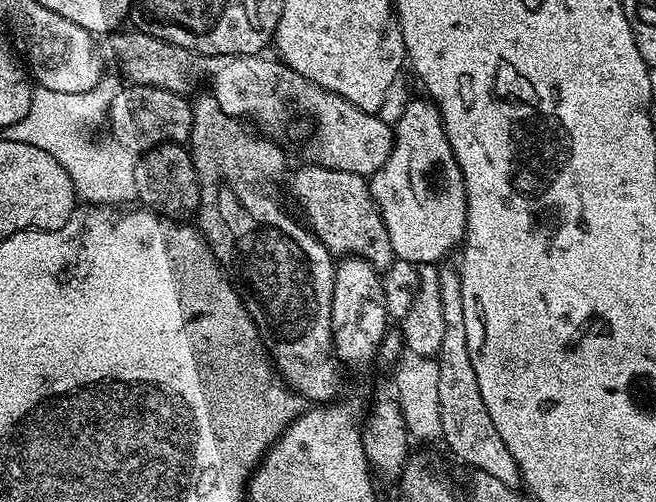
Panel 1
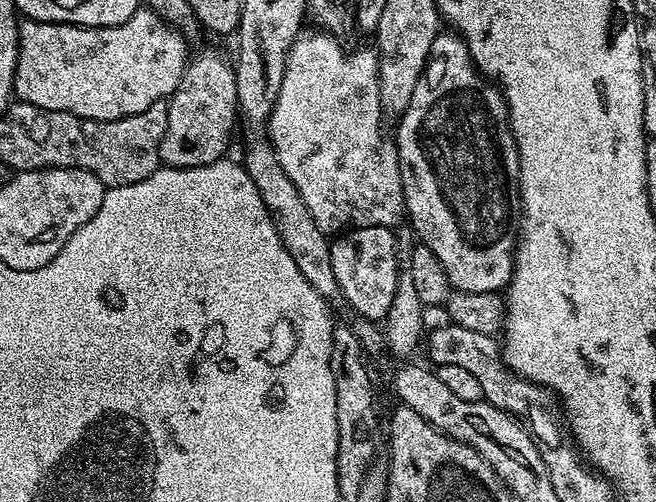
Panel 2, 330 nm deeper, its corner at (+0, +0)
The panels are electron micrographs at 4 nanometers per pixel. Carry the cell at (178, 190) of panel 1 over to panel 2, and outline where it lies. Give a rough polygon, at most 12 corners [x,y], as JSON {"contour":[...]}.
{"contour":[[191,57],[168,100],[161,165],[225,159],[238,128],[233,61]]}

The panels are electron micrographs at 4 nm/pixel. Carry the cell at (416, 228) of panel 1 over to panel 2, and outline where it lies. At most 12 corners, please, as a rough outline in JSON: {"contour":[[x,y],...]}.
{"contour":[[441,30],[394,132],[455,290],[512,281],[508,103]]}

